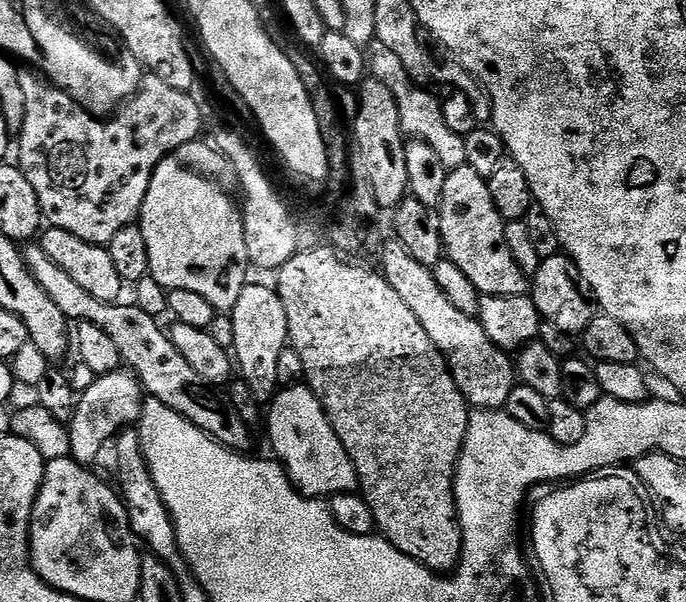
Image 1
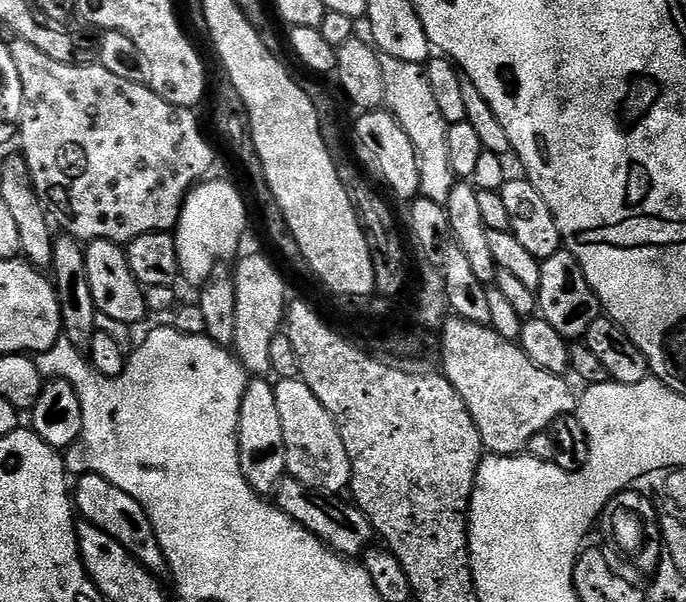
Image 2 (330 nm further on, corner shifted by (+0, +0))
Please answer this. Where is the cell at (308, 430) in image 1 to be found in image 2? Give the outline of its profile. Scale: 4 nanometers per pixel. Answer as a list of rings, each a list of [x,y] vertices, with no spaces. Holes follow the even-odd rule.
[[[276,380],[274,387],[278,398],[278,415],[282,417],[282,438],[286,446],[286,462],[288,463],[287,475],[302,483],[313,492],[321,494],[340,494],[352,483],[352,463],[346,454],[346,446],[342,446],[342,434],[338,434],[338,426],[334,418],[318,402],[314,390],[306,386],[303,380]]]

